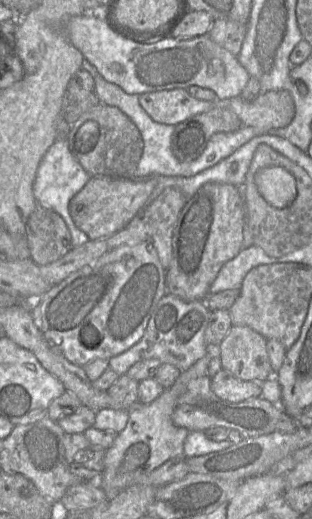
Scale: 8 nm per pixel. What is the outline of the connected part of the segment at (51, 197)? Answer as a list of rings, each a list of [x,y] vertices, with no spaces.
[[[58,137],[43,156],[33,185],[36,201],[57,212],[66,223],[72,237],[72,248],[78,247],[90,239],[73,222],[69,213],[69,202],[90,180],[92,176],[82,167],[69,148],[67,138]]]

